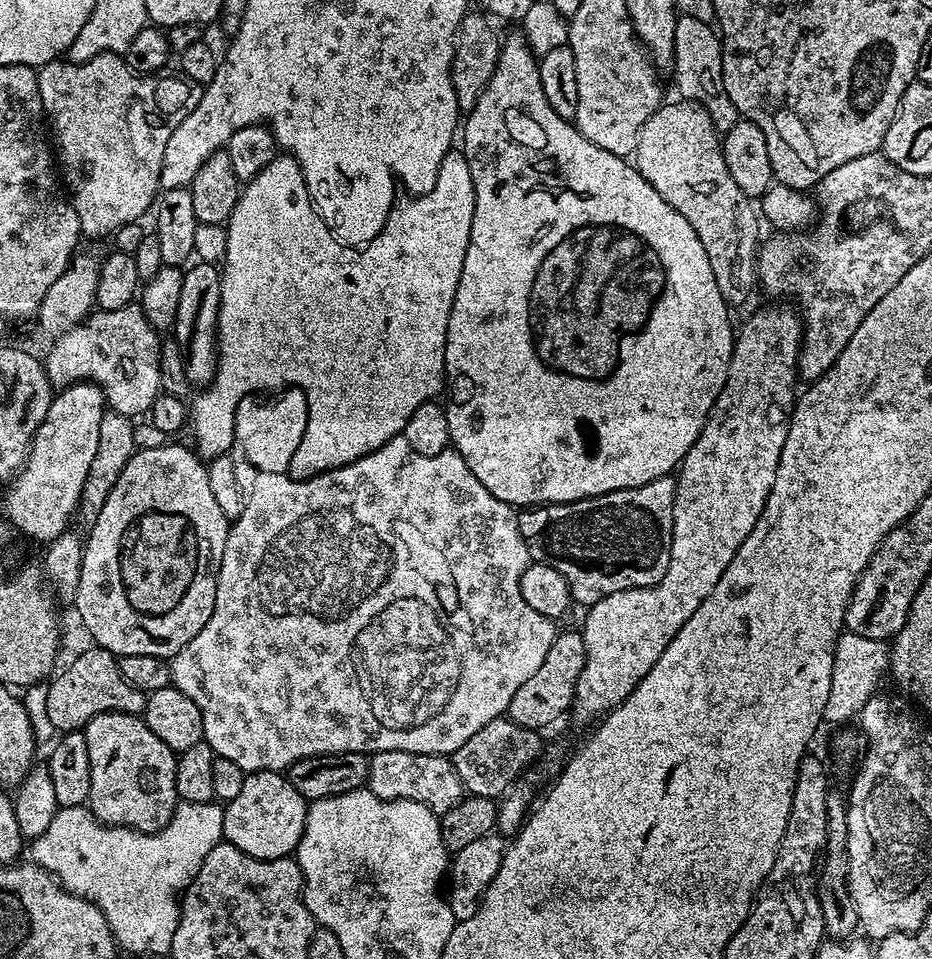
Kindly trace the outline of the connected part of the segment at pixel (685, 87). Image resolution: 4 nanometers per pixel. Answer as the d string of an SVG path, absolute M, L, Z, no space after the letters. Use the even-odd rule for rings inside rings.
M677 15L674 26L674 58L670 75L676 79L676 88L685 100L691 100L706 110L714 122L717 132L729 132L742 119L740 111L730 102L722 82L722 58L720 57L720 38L717 29L702 26L698 18Z

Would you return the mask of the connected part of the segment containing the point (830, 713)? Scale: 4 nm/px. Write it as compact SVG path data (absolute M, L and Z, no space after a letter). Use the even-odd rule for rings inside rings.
M847 630L841 632L834 646L834 664L830 674L830 694L826 697L823 723L825 725L844 724L847 720L855 721L869 698L877 693L878 680L882 672L887 671L890 663L891 649L887 641L865 638Z

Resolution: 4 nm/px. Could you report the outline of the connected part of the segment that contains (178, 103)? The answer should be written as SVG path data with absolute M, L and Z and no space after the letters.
M103 52L81 64L73 64L72 61L67 58L51 60L48 64L41 64L37 71L38 90L42 94L42 106L44 107L45 117L50 121L50 132L54 137L54 152L58 157L59 167L62 169L62 180L66 185L66 192L72 201L74 210L78 214L80 231L85 237L111 237L122 226L137 223L137 221L141 219L140 215L142 215L147 208L149 211L149 209L153 207L154 201L161 191L160 172L164 168L162 154L166 154L166 142L170 142L170 134L174 134L178 122L182 122L182 118L186 118L186 114L190 114L190 110L194 110L194 106L198 106L200 93L202 91L201 85L196 84L192 80L181 78L179 75L176 75L177 77L164 75L165 74L141 74L135 72L135 70L124 61L123 55L114 52Z

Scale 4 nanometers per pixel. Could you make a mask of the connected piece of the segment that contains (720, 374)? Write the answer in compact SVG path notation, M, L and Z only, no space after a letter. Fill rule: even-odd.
M516 34L509 40L505 39L500 46L500 57L496 63L494 74L482 90L478 102L469 110L462 120L462 140L464 136L464 145L462 151L466 162L470 166L470 178L474 182L474 222L470 226L470 242L466 250L466 258L462 262L462 274L458 278L458 290L454 294L454 306L450 310L450 322L448 323L448 333L446 334L446 354L444 355L444 374L446 377L446 392L448 388L448 400L446 399L446 422L450 422L451 447L470 466L470 474L494 494L502 502L513 506L520 504L532 504L531 506L547 506L549 504L569 504L575 500L585 500L591 496L601 496L614 490L626 490L627 488L637 488L646 482L654 482L658 478L669 475L684 459L684 455L694 446L698 434L702 434L702 426L708 421L712 414L712 407L722 394L722 386L726 386L726 378L730 370L730 358L732 357L732 346L734 343L734 324L728 317L730 305L722 298L722 290L718 290L718 282L714 282L714 270L710 270L710 258L706 258L706 246L702 246L702 238L694 234L694 226L642 178L642 174L636 169L635 163L629 162L625 157L618 154L610 154L610 150L602 150L602 146L594 146L577 130L575 123L571 120L558 118L554 114L550 102L546 102L546 94L542 94L542 78L540 77L540 62L534 53L530 50L527 40L523 35Z

